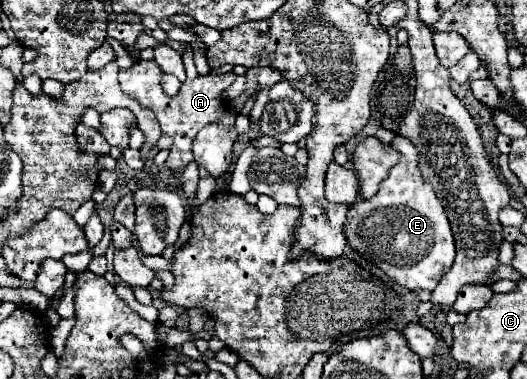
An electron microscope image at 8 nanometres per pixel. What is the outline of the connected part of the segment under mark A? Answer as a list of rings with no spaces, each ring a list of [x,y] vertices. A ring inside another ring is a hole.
[[[134,61],[134,65],[130,69],[120,69],[120,77],[118,77],[122,89],[126,95],[134,97],[144,109],[150,109],[160,127],[162,133],[170,135],[174,139],[174,145],[170,147],[170,155],[166,159],[166,167],[170,171],[180,171],[186,163],[190,163],[192,157],[192,141],[196,137],[196,133],[208,125],[208,123],[216,123],[220,121],[220,117],[224,117],[224,113],[230,109],[228,101],[222,97],[222,93],[226,91],[226,87],[230,87],[236,81],[236,73],[210,73],[210,75],[198,75],[196,79],[186,79],[184,85],[180,87],[178,95],[168,97],[160,85],[162,81],[162,69],[154,63],[154,61]]]

